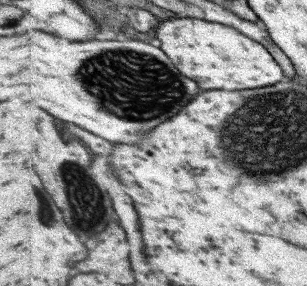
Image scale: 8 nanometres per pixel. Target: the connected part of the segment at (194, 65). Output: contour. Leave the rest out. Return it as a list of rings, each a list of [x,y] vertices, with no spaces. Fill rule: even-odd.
[[[171,19],[159,27],[159,39],[171,59],[179,63],[183,75],[191,75],[191,79],[199,81],[203,89],[259,89],[277,85],[285,79],[285,69],[263,43],[223,23],[211,23],[205,19]]]

